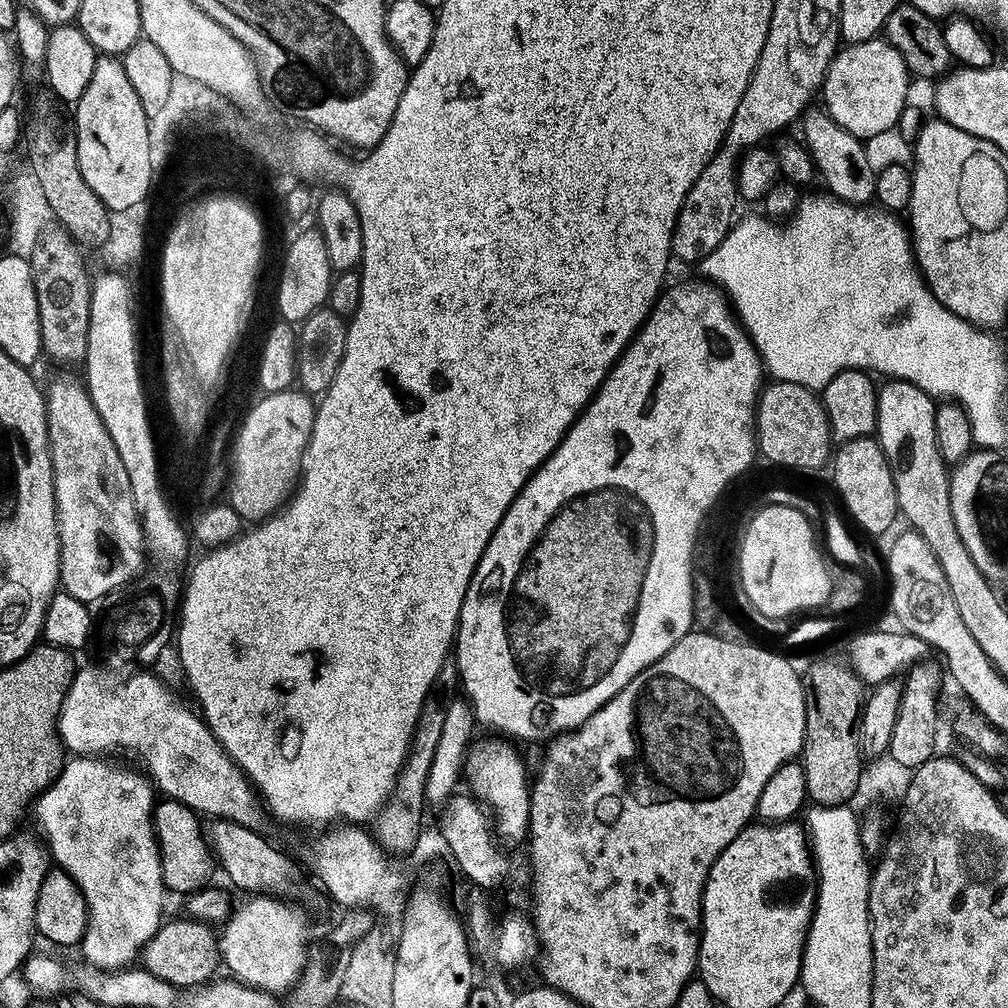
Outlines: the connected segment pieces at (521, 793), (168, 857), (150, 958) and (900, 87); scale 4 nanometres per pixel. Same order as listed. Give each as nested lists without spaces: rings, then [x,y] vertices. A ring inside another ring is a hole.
[[[492,738],[496,740],[480,740],[477,739],[471,745],[467,752],[467,760],[464,761],[463,775],[468,778],[468,784],[471,795],[480,802],[481,805],[490,809],[491,815],[494,817],[494,832],[502,841],[508,844],[523,845],[528,835],[528,802],[530,799],[530,776],[524,773],[524,760],[520,757],[520,752],[515,748],[515,743],[509,742],[504,738]]]
[[[164,798],[161,801],[152,810],[152,829],[156,831],[156,844],[160,848],[164,887],[169,893],[197,892],[209,883],[208,875],[214,869],[214,857],[202,831],[202,824],[200,828],[201,817],[176,800]]]
[[[191,918],[161,923],[142,953],[142,967],[179,990],[195,990],[207,985],[221,963],[217,933],[207,923]]]
[[[875,36],[861,43],[845,45],[837,51],[832,59],[827,73],[824,75],[824,85],[820,94],[826,104],[825,111],[840,128],[846,129],[863,140],[867,140],[881,132],[895,129],[904,108],[908,104],[908,80],[910,73],[905,60],[896,48],[892,47],[886,39]]]

